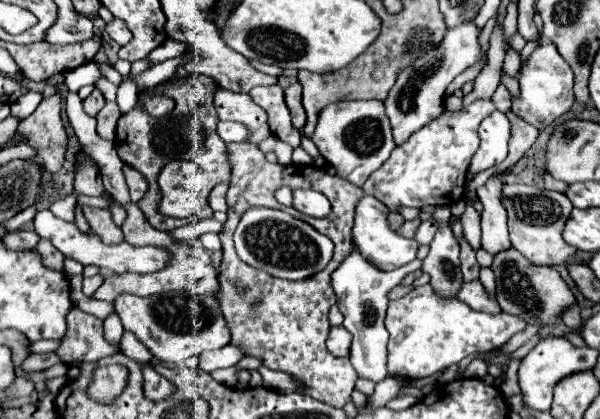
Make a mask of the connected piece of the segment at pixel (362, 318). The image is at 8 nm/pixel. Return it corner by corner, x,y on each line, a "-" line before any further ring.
354,244
346,260
332,272
332,290
338,298
338,308
344,314
344,328
354,336
350,346
350,362
360,378
368,378
372,382
378,382
386,376
386,342
388,342
388,330
384,326
384,316
388,308
388,292
404,280
406,274
418,270
422,266
422,260
414,260
398,270
384,272
374,268
370,262
366,262

